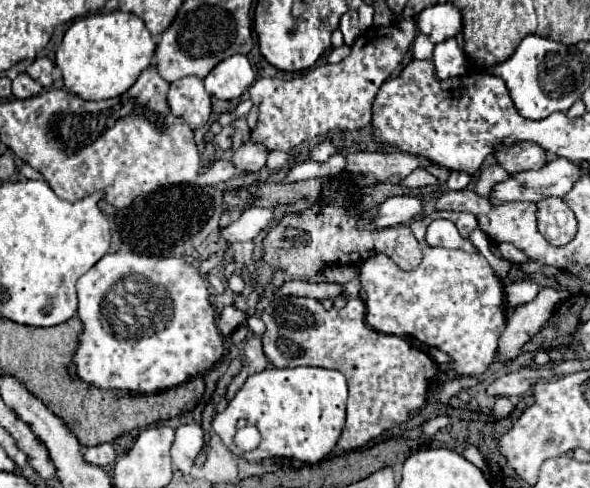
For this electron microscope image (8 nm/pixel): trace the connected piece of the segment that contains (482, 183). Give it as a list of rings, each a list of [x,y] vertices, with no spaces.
[[[489,165],[485,169],[479,171],[475,183],[473,183],[473,191],[479,193],[481,197],[489,197],[493,193],[493,187],[497,183],[503,183],[509,179],[509,173],[503,171],[499,165]]]

